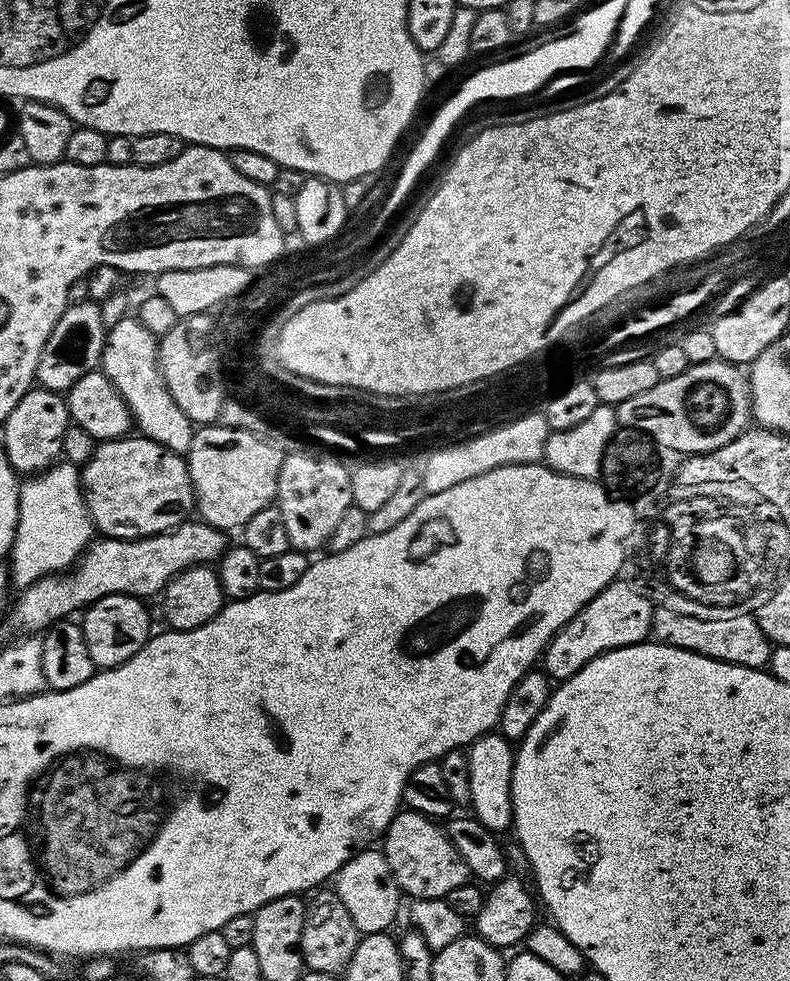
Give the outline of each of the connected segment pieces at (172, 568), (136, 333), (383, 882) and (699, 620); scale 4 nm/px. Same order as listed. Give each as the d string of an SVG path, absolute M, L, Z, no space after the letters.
M199 518L180 524L168 532L158 533L155 536L142 536L140 539L93 539L70 570L44 576L42 579L35 580L32 584L27 585L21 591L24 593L17 600L15 597L14 603L7 613L7 623L12 623L13 630L20 632L16 634L40 634L49 629L52 624L71 617L73 615L71 612L75 608L80 608L79 610L87 609L88 605L110 594L149 598L148 596L154 595L155 592L156 595L163 593L164 587L182 570L193 568L199 564L215 565L229 547L230 540L225 533L214 526L205 524Z
M135 315L124 316L122 322L107 329L99 371L104 372L118 390L118 394L122 394L139 435L160 443L172 452L187 453L194 431L193 422L186 418L186 414L182 414L178 402L174 402L164 384L160 373L158 337L150 334L150 330L146 330L146 326L142 326L142 322Z
M365 850L357 852L336 871L334 890L338 898L342 898L342 906L346 906L350 918L354 918L354 926L361 934L370 932L388 932L400 912L402 893L390 866L386 862L383 851Z
M660 606L652 609L651 639L657 644L690 650L694 654L702 654L706 658L714 658L727 664L759 669L767 665L774 647L766 634L762 634L762 626L758 626L755 615L691 616L688 612L675 612L672 608Z

